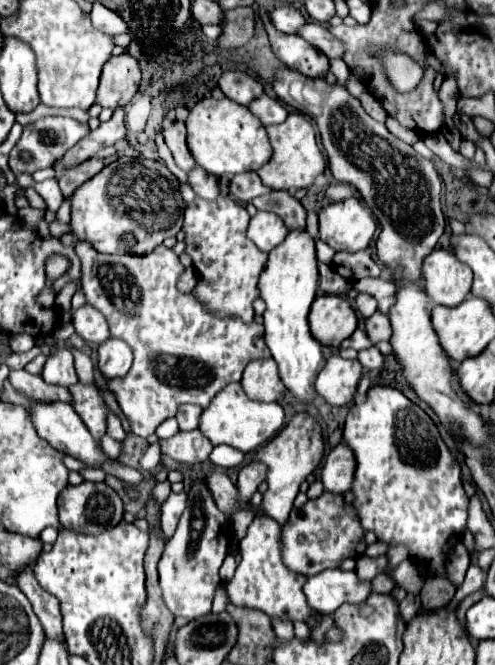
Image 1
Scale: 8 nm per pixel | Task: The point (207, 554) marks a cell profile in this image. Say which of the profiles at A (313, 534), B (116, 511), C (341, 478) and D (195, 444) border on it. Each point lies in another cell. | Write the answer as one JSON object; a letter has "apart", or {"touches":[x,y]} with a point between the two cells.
{"A":"apart","B":"apart","C":"apart","D":"apart"}

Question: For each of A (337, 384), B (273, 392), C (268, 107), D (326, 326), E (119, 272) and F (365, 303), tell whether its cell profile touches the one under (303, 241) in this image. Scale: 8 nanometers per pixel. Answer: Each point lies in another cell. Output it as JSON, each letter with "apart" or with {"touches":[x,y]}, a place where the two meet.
{"A":{"touches":[316,377]},"B":{"touches":[279,372]},"C":"apart","D":{"touches":[308,323]},"E":{"touches":[264,340]},"F":"apart"}

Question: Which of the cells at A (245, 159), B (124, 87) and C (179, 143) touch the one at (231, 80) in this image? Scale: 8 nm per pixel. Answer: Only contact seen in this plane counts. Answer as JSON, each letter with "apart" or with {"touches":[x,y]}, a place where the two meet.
{"A":{"touches":[236,102]},"B":"apart","C":"apart"}

